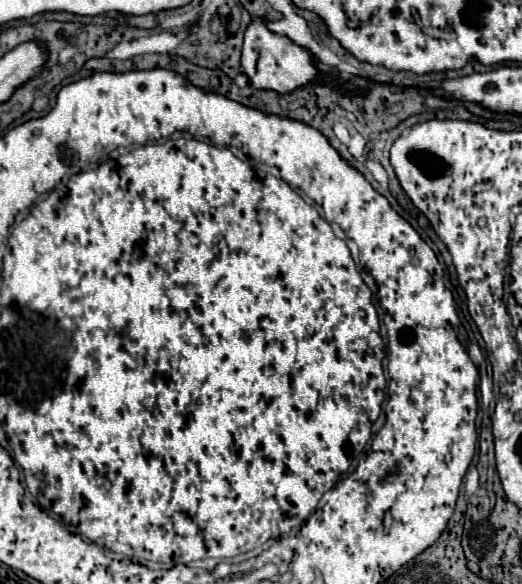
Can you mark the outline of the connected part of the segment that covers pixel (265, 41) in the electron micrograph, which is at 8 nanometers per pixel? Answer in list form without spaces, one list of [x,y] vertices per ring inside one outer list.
[[[261,20],[251,22],[245,32],[241,66],[255,88],[275,90],[281,94],[293,92],[295,88],[299,88],[307,82],[315,82],[315,80],[321,82],[323,80],[313,64],[313,56],[307,50],[303,50],[301,46],[291,42],[287,36],[279,36],[279,34],[267,30],[265,22],[261,22]]]

